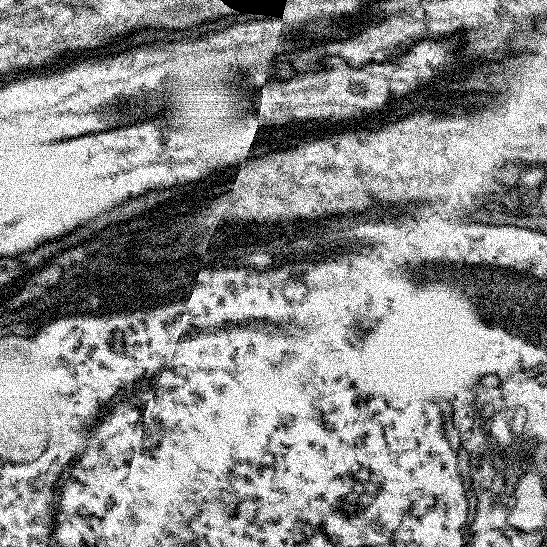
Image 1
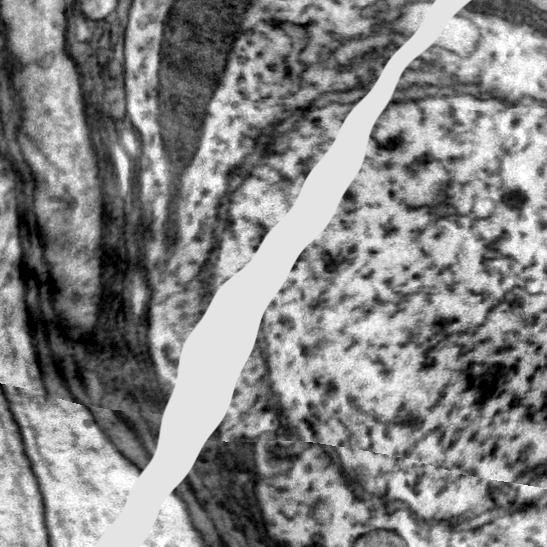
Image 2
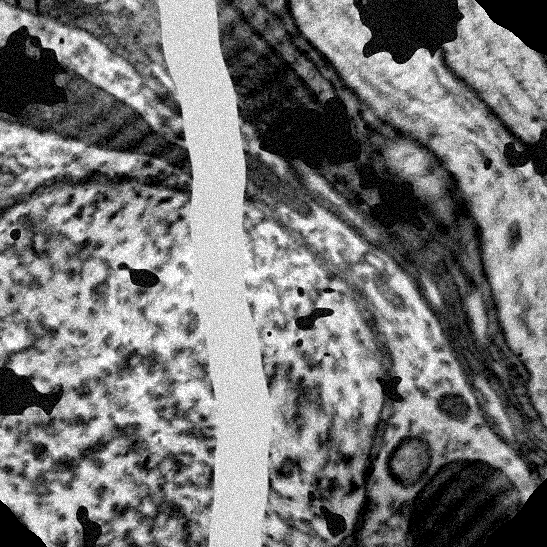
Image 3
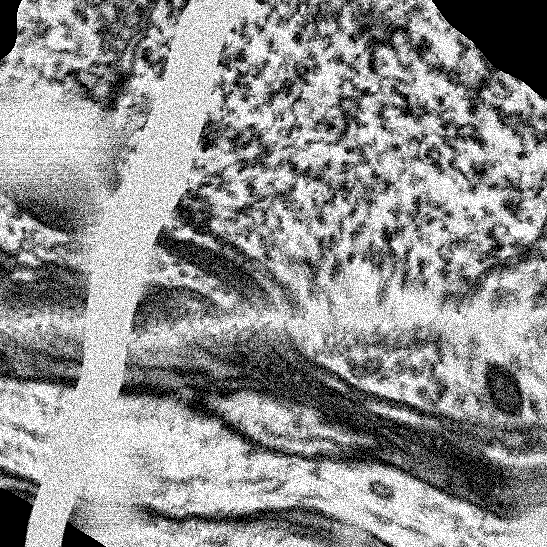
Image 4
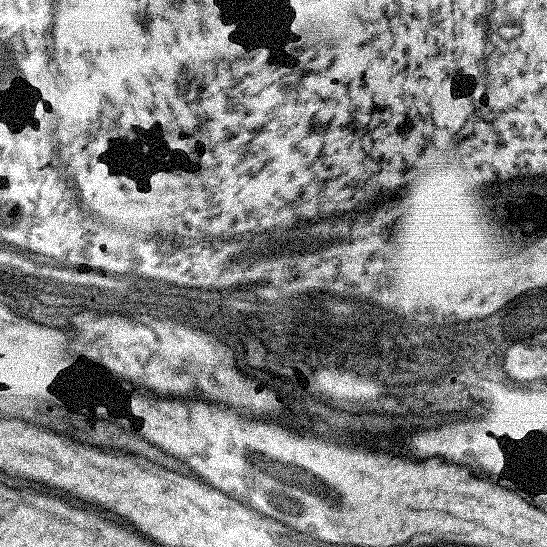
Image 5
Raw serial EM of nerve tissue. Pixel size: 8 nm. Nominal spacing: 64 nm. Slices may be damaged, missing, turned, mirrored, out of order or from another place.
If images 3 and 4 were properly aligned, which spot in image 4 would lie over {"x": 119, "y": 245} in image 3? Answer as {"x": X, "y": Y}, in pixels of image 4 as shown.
{"x": 249, "y": 169}

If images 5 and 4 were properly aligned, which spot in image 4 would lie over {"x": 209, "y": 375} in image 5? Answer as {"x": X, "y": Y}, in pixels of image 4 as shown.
{"x": 241, "y": 411}

